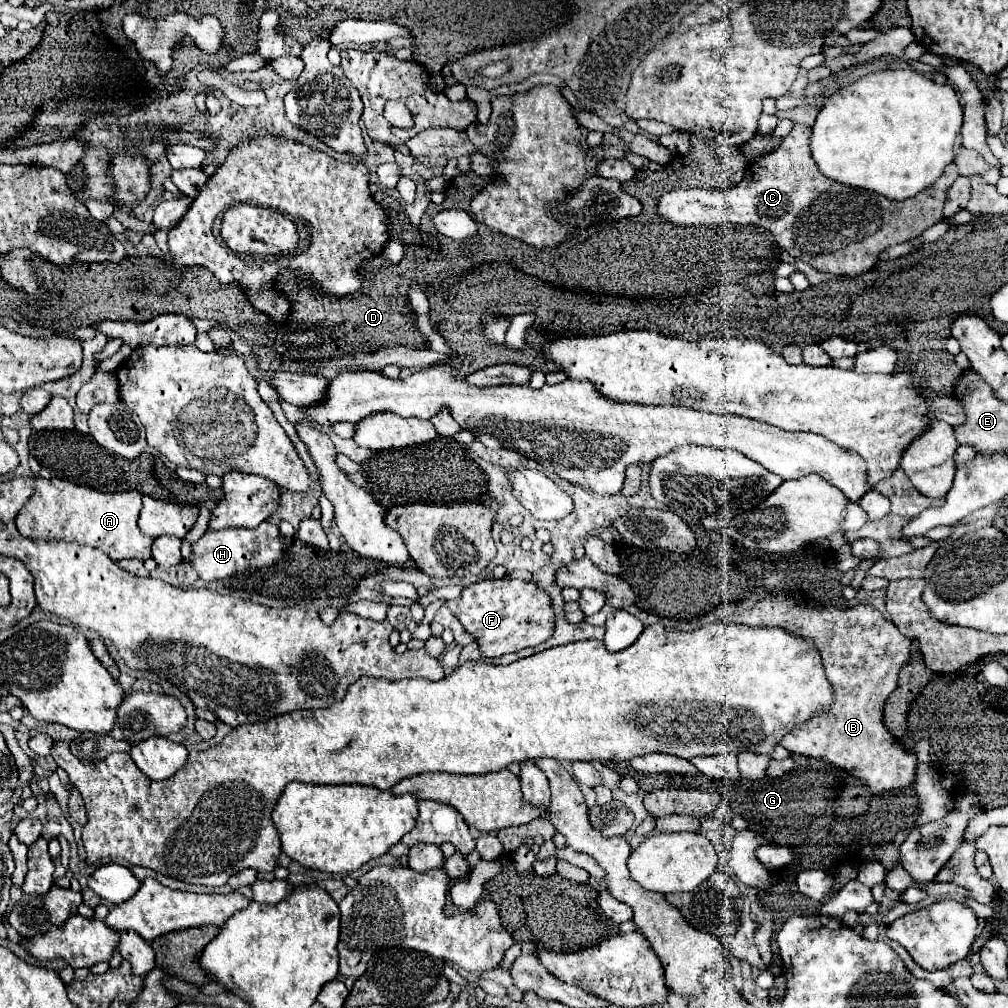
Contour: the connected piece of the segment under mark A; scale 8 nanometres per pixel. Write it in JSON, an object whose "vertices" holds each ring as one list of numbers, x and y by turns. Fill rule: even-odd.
{"vertices":[[35,479,35,491,17,515,17,529,29,539,55,539,75,541,79,545,91,545,101,549,113,561,119,559,149,559,151,543,149,535,143,535,137,517,141,511,141,493,101,493,97,489,81,487,63,479]]}

